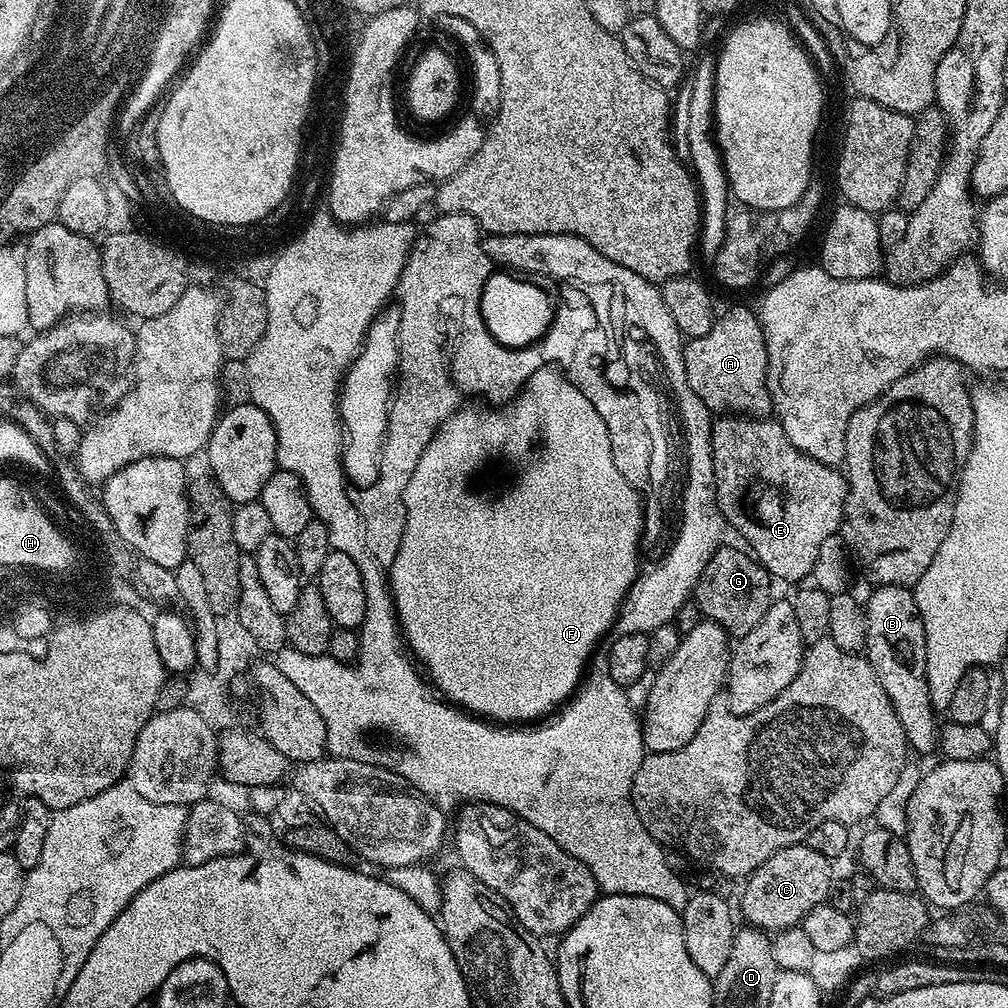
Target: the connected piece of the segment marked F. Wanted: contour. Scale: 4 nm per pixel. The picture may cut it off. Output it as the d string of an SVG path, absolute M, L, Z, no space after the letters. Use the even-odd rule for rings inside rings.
M552 366L540 368L528 377L524 387L509 400L512 401L501 408L457 408L456 413L434 434L426 450L422 450L414 470L402 484L404 533L398 554L387 569L388 587L392 590L392 601L396 603L396 619L400 621L402 640L407 651L415 657L435 691L445 701L492 722L536 722L544 718L539 716L547 712L555 713L575 693L585 675L586 665L591 661L593 652L597 651L599 644L596 643L604 635L607 637L616 623L620 603L638 575L636 552L638 554L641 551L646 512L640 509L641 493L632 488L614 466L606 422L598 410L594 410L590 398L586 398L586 394L582 394L582 390L578 390L578 386L574 386L563 371ZM499 456L505 456L514 467L520 468L516 481L509 486L508 492L500 492L497 496L475 492L471 484L476 472L482 471Z

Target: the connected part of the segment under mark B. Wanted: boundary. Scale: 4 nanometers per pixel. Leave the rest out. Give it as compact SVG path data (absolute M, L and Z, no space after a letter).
M882 584L873 587L868 600L864 604L864 617L866 618L866 642L862 649L863 655L875 670L880 679L882 690L890 698L894 710L898 714L900 731L903 739L907 740L908 747L913 753L928 752L935 749L938 744L937 713L930 702L930 690L926 683L926 634L920 611L916 605L916 598L911 587L903 584Z

